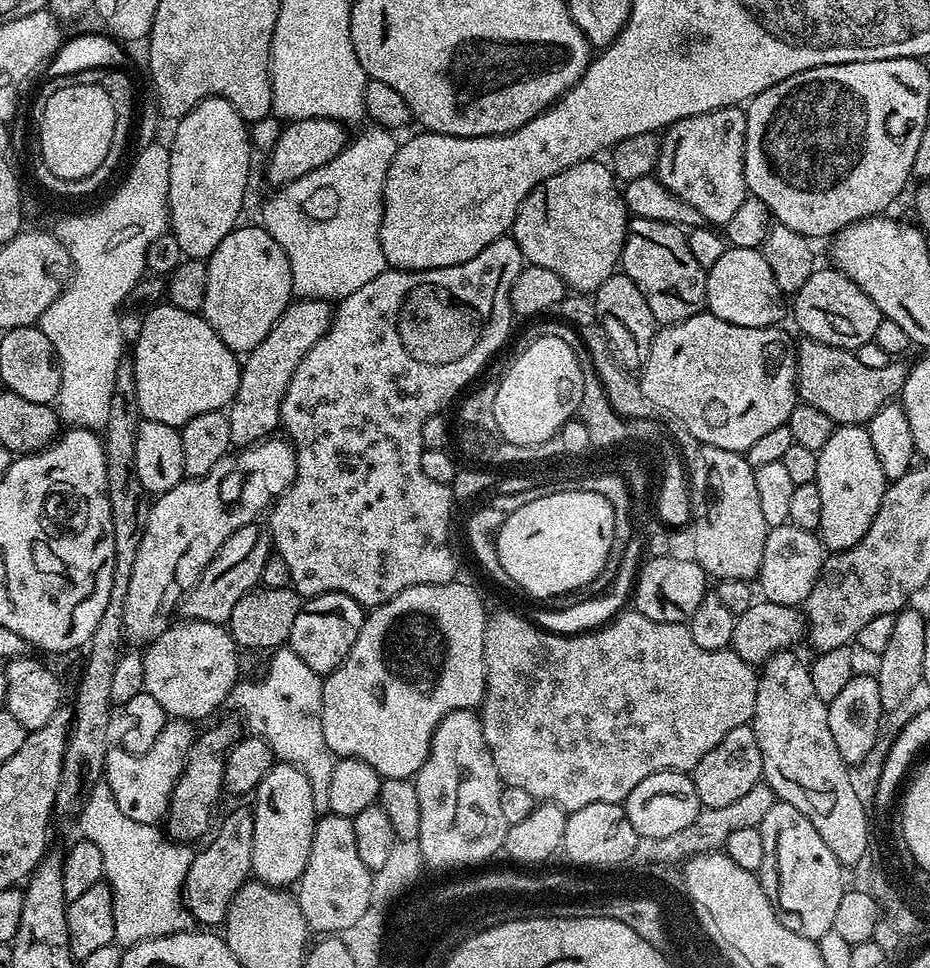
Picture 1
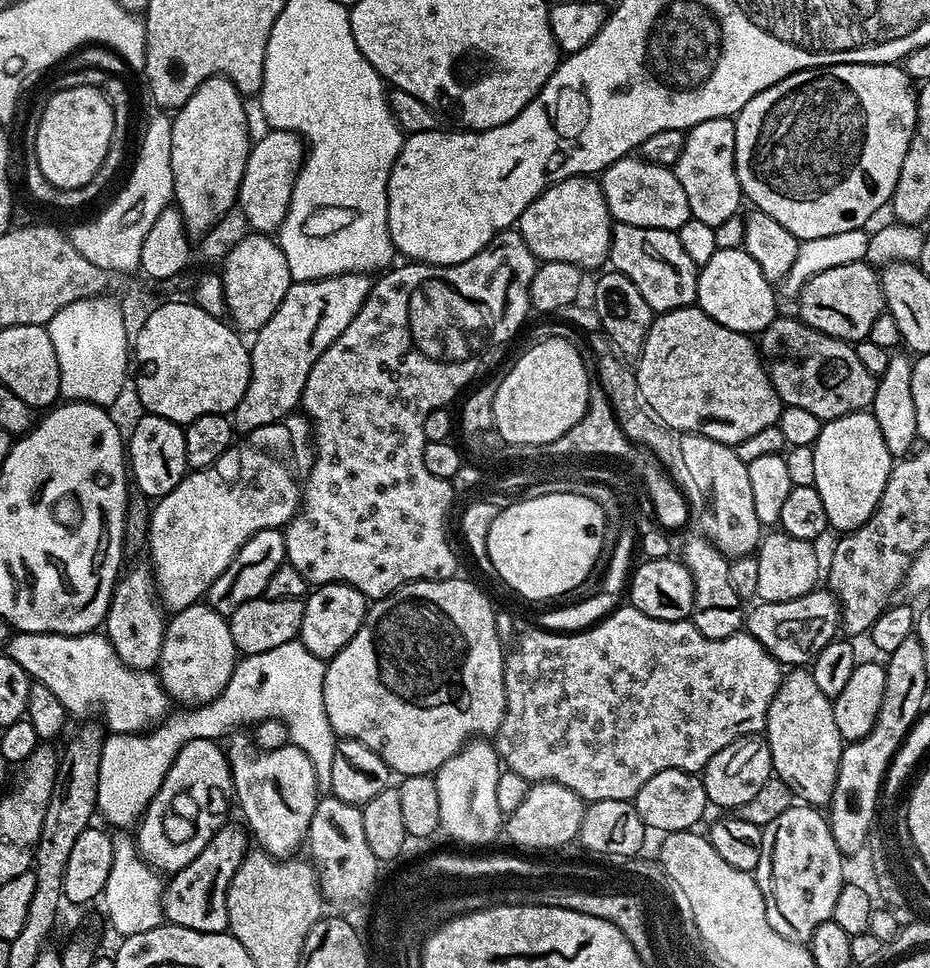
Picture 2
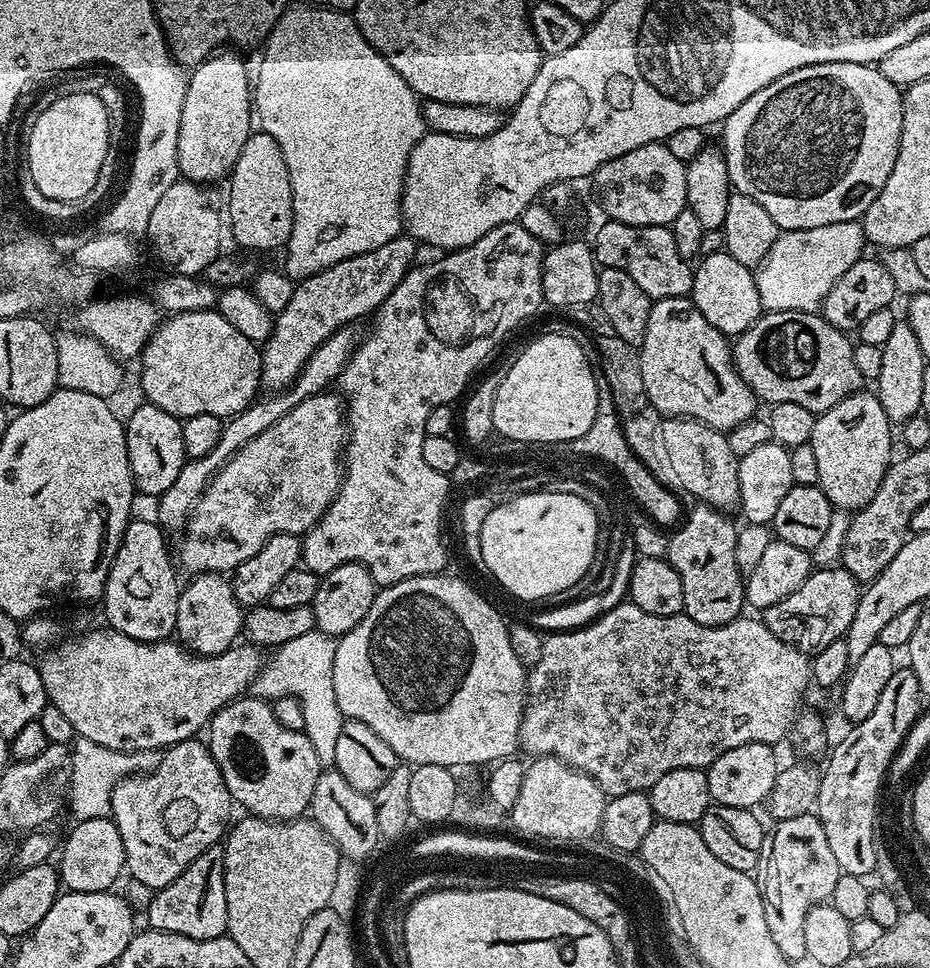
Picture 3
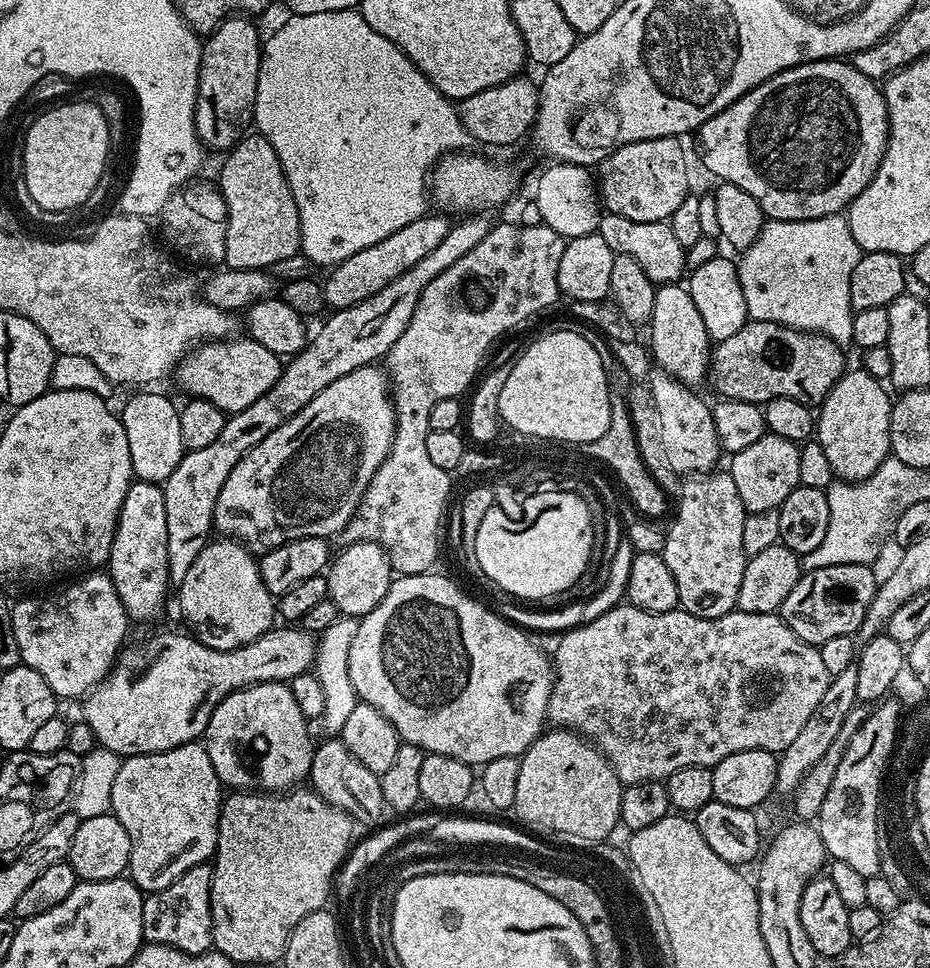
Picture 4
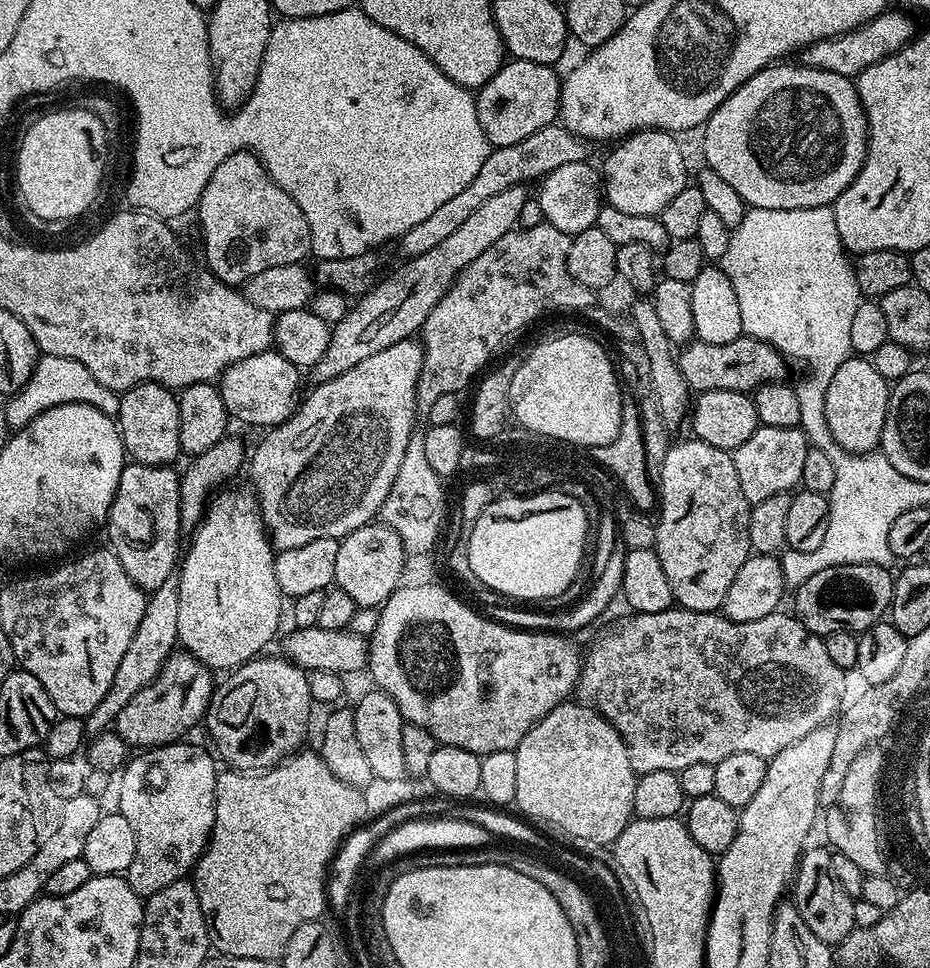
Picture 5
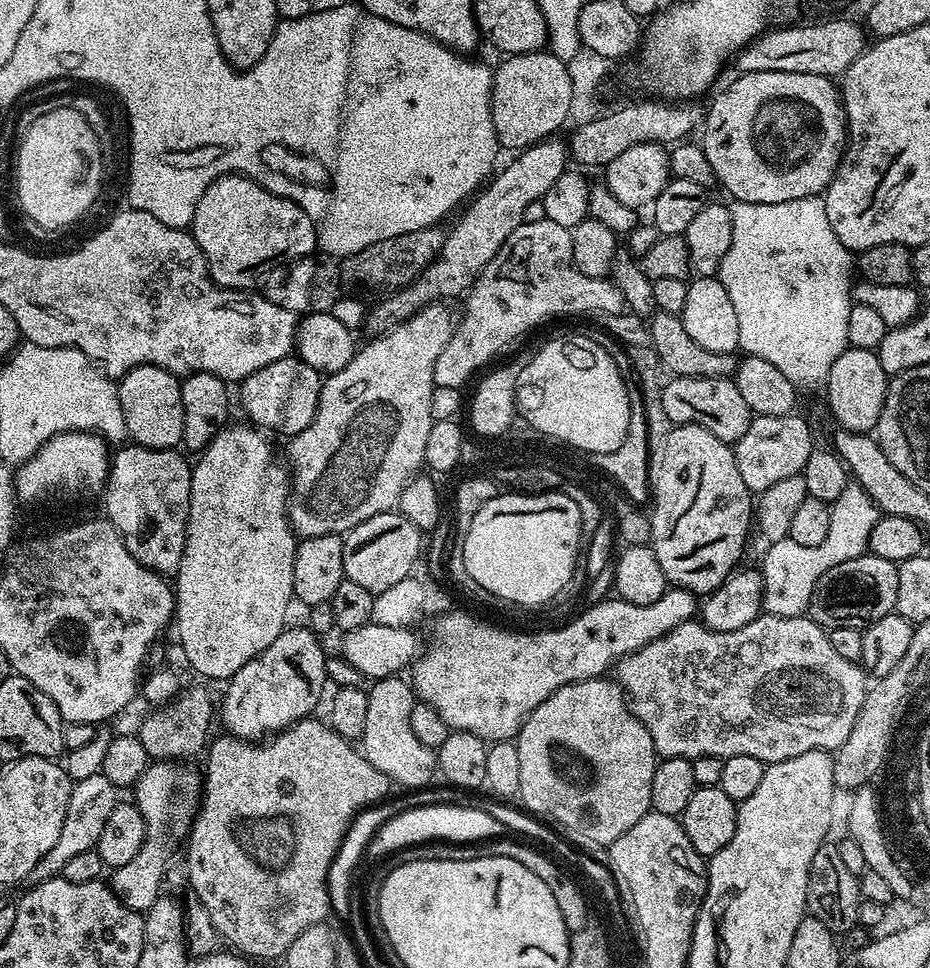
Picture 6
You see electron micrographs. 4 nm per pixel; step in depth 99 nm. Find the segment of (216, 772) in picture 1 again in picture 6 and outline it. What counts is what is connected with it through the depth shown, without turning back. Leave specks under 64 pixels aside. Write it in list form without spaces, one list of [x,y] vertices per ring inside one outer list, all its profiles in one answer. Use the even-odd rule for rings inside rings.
[[[157,760],[149,763],[142,778],[134,785],[134,803],[146,822],[147,837],[134,859],[126,862],[126,866],[115,869],[111,873],[110,887],[130,910],[141,914],[154,906],[157,896],[161,895],[160,883],[164,880],[164,863],[168,855],[176,848],[176,839],[187,837],[192,821],[196,819],[202,799],[202,776],[184,762],[174,760]]]

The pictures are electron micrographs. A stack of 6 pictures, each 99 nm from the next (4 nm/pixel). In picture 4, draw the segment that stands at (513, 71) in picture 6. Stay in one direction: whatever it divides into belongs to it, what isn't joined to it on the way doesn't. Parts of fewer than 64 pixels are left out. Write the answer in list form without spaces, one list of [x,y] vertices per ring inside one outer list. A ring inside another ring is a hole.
[[[513,76],[498,86],[490,86],[490,90],[478,90],[478,94],[470,94],[470,98],[459,101],[460,121],[475,143],[477,140],[480,144],[504,148],[507,144],[518,143],[523,136],[531,133],[540,105],[540,90],[537,81],[527,80],[526,76]]]

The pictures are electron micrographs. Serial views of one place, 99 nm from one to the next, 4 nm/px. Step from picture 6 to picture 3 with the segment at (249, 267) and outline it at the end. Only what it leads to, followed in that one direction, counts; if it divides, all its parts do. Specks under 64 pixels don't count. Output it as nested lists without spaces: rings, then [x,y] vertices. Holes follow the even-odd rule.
[[[263,130],[248,135],[246,146],[242,146],[227,184],[226,220],[229,225],[232,223],[232,236],[241,244],[239,247],[256,254],[268,252],[271,248],[283,249],[292,229],[294,197],[286,158],[278,142],[274,142],[274,138]]]

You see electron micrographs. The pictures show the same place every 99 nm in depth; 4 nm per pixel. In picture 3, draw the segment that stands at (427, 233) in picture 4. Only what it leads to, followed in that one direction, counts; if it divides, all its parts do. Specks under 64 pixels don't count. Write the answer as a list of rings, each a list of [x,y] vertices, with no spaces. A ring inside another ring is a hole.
[[[407,234],[390,238],[386,246],[346,258],[318,274],[308,276],[293,287],[290,302],[275,313],[272,333],[263,341],[260,353],[260,382],[265,389],[283,390],[289,388],[298,378],[302,366],[340,328],[349,327],[351,320],[371,317],[377,308],[390,298],[394,286],[417,263],[417,241]]]

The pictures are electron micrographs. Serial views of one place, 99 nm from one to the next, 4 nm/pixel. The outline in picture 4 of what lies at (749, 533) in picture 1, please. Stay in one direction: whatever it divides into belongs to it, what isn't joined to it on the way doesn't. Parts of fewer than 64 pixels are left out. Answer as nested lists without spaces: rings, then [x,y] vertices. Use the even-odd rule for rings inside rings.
[[[653,367],[648,376],[648,385],[654,394],[654,406],[662,425],[662,451],[670,466],[681,477],[711,472],[722,457],[720,439],[714,430],[714,418],[709,401],[704,401],[689,385],[666,374],[661,368]]]

